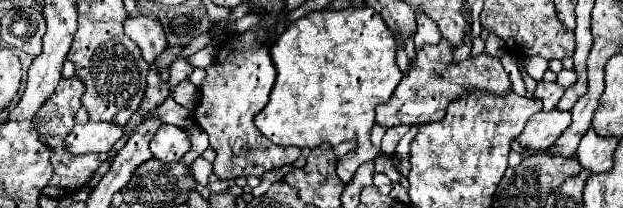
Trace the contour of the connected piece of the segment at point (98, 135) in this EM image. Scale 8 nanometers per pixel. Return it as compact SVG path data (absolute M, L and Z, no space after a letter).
M107 122L75 124L69 136L65 138L65 150L73 156L91 154L91 152L107 154L121 136L123 130L119 126L109 126Z

